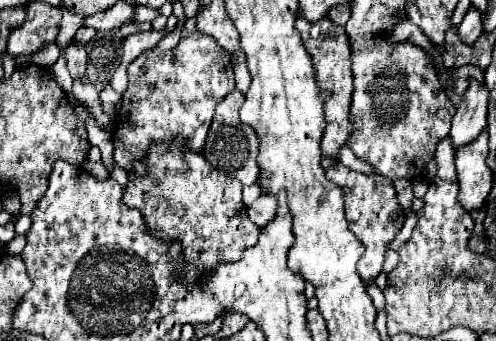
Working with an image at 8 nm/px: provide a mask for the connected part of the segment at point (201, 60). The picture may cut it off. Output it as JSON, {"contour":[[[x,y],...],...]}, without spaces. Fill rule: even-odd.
{"contour":[[[196,16],[186,18],[182,38],[174,50],[160,52],[152,48],[142,52],[128,66],[128,78],[130,84],[114,124],[114,162],[128,172],[134,160],[146,156],[150,140],[178,140],[188,150],[202,152],[216,104],[236,88],[230,54],[212,36],[198,32]]]}

